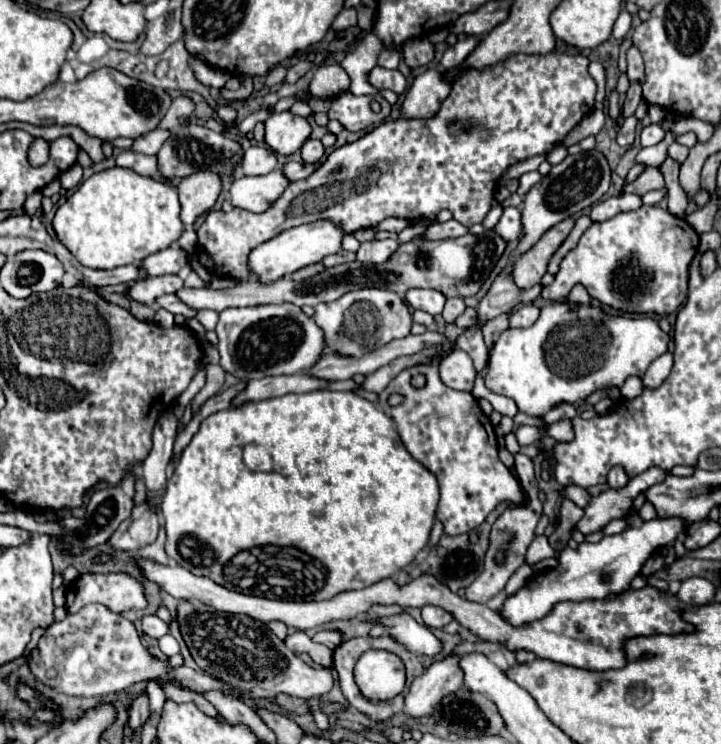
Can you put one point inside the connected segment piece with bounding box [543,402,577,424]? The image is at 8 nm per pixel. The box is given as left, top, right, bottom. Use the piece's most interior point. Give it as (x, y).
(565, 411)

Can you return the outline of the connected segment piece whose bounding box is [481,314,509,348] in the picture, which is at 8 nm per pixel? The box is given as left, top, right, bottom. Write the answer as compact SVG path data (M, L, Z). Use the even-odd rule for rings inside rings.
M501 314L501 316L485 322L485 326L481 326L481 328L483 328L485 344L487 344L487 348L491 348L493 342L497 342L497 338L501 336L501 332L509 328L509 318L507 318L507 314Z

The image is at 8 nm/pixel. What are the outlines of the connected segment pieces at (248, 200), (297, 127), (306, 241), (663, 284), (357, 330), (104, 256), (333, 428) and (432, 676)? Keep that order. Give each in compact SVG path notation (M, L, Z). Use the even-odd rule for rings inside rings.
M273 170L265 176L243 176L233 180L229 198L237 208L265 212L281 196L281 190L285 190L287 184L281 170Z
M291 112L273 114L265 122L265 144L275 154L281 154L281 156L291 156L297 150L301 150L309 134L311 134L309 122Z
M317 220L317 222L309 222L303 226L285 230L279 236L271 238L269 242L263 242L249 254L249 268L253 274L261 278L261 282L275 282L277 278L285 274L293 274L303 266L321 262L329 254L337 254L341 250L343 236L345 236L343 228L331 220Z
M641 206L635 212L617 214L605 222L593 222L575 250L571 250L551 286L545 286L545 300L565 300L571 288L581 282L591 298L625 312L671 314L687 298L689 264L697 252L699 234L681 218L659 206Z
M357 290L347 292L335 302L325 302L315 308L315 322L325 330L325 338L329 342L325 352L339 352L339 354L365 354L373 346L385 346L393 338L409 336L411 330L411 314L405 302L393 294L391 290Z
M115 166L81 182L57 208L53 228L57 238L83 266L111 270L137 264L141 258L169 248L183 234L179 212L181 204L175 186Z
M337 390L285 394L221 410L207 416L201 422L199 432L181 452L181 458L175 464L175 472L167 482L167 492L161 502L161 512L167 530L165 552L169 558L177 560L177 564L187 568L189 572L197 576L209 576L213 582L229 590L263 598L293 600L293 602L329 600L345 590L367 588L409 566L429 540L429 532L435 522L437 502L439 502L439 484L435 474L407 452L407 448L399 438L393 418L387 416L383 410L379 410L373 402L361 398L355 392L337 392Z
M449 656L435 662L423 676L411 682L411 688L405 694L403 714L411 718L427 718L435 712L445 696L453 694L461 686L461 674L457 674L457 658L459 656Z

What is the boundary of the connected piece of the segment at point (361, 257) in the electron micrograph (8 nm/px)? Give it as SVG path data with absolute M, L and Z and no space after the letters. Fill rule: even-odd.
M391 238L363 242L357 250L357 260L365 264L381 264L385 262L385 258L389 258L389 254L393 254L393 250L397 250L397 246L397 240Z

